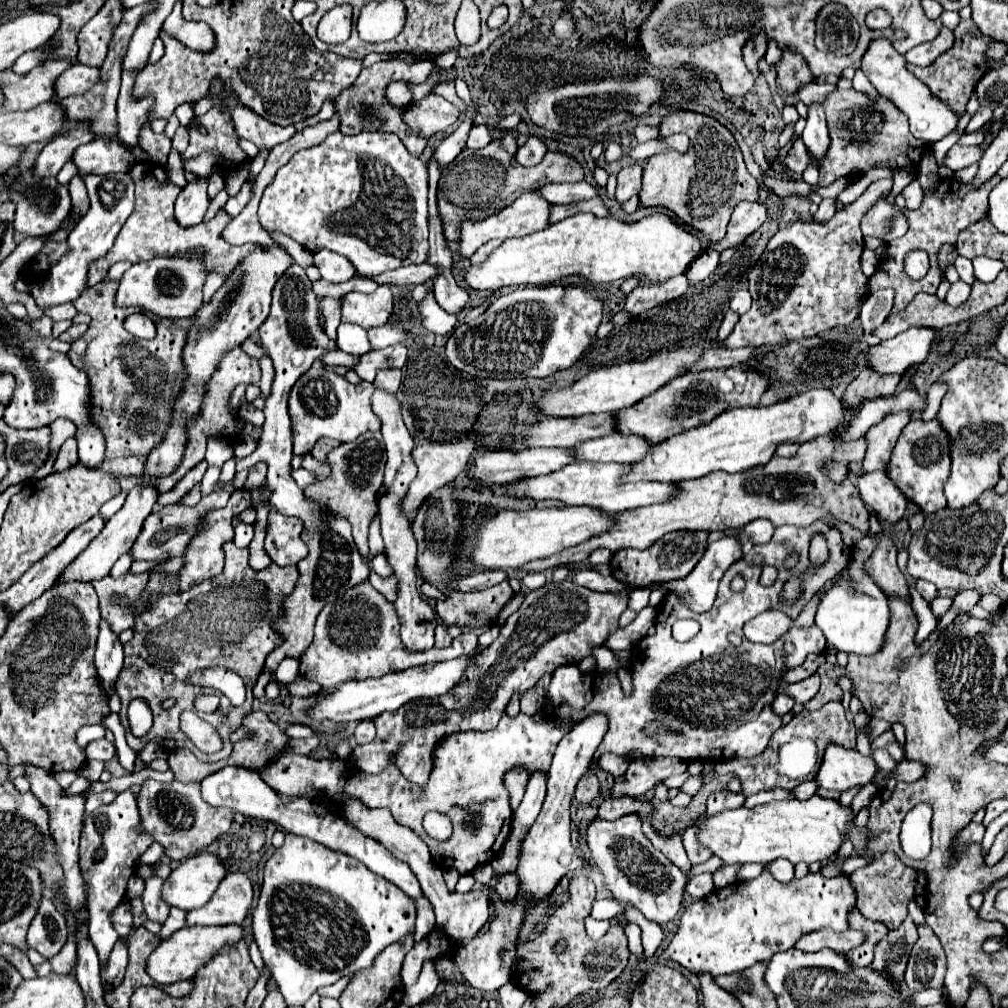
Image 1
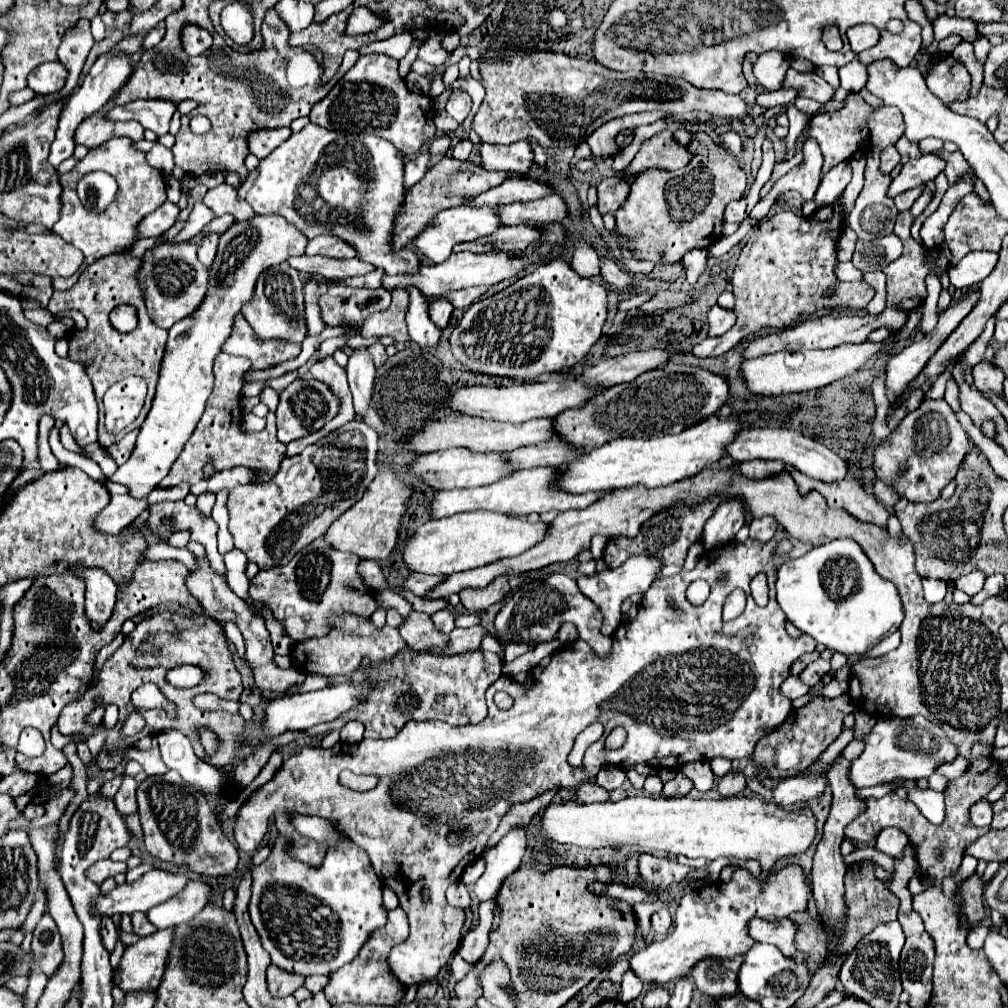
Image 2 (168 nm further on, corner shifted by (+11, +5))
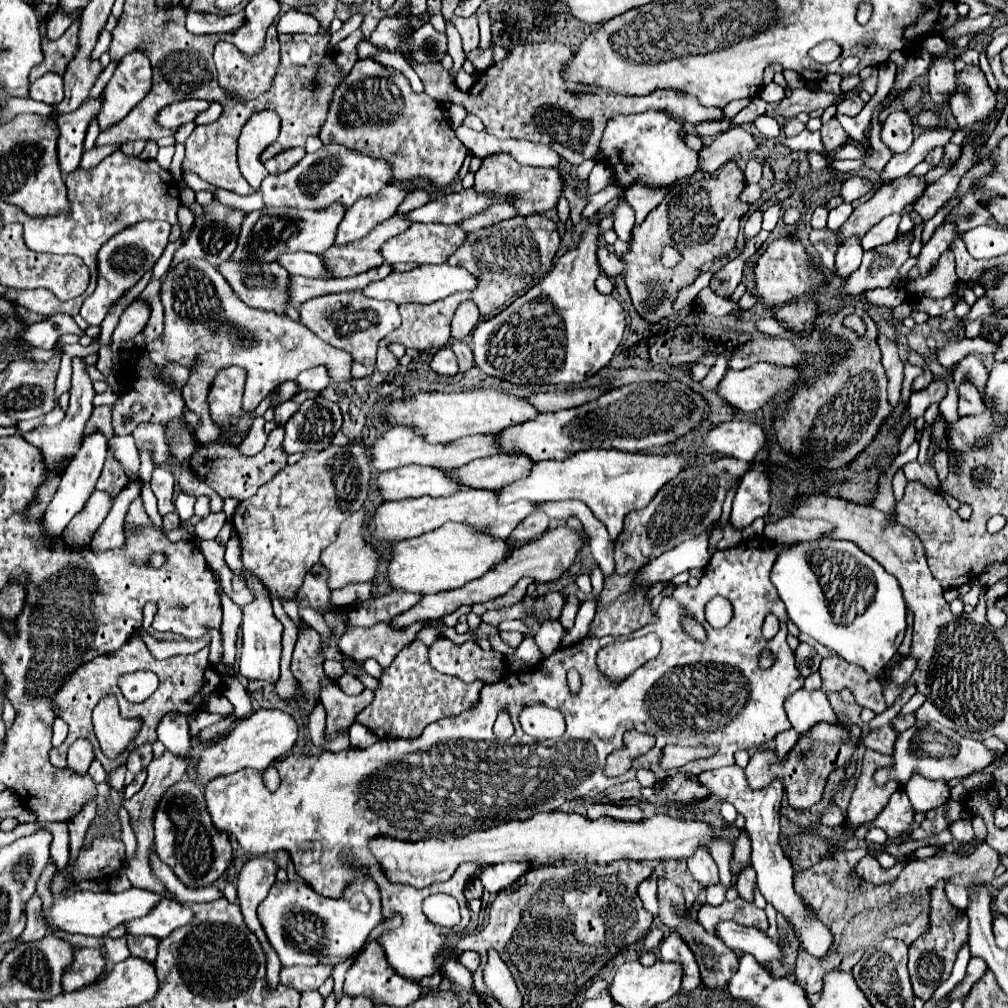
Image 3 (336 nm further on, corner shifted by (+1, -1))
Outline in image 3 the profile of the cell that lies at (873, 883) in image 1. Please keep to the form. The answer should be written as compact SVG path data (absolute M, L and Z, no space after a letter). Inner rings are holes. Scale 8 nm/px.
M853 842L853 846L847 846L845 850L841 850L837 856L833 856L833 858L823 858L823 860L819 860L817 864L813 864L811 868L807 868L805 872L799 872L797 876L795 876L795 892L801 896L801 900L803 900L803 904L831 930L831 934L833 934L833 944L831 944L831 952L827 952L827 956L823 956L823 960L819 960L817 956L811 956L809 952L803 952L803 950L799 950L799 956L797 956L797 962L795 962L795 976L797 976L797 980L803 984L803 988L807 990L807 994L817 994L817 992L821 992L821 988L823 988L823 976L827 974L827 972L831 972L831 968L839 968L839 970L843 970L843 972L851 972L851 968L859 962L859 954L863 954L863 948L869 948L871 944L875 944L877 940L883 940L883 938L897 938L897 940L903 940L905 944L911 944L915 938L919 938L925 930L927 930L927 912L929 912L929 886L931 884L935 884L939 878L945 878L947 882L953 882L953 884L973 884L973 882L981 882L983 884L983 880L991 880L991 876L993 876L993 872L995 872L995 868L999 866L999 858L1001 858L1001 854L997 854L991 846L987 846L985 842L983 844L979 844L977 848L975 848L975 852L971 854L971 856L961 856L961 854L943 854L941 858L939 856L933 856L933 858L925 858L925 860L913 860L901 874L899 874L899 878L895 880L895 884L883 884L883 886L875 886L875 884L871 884L871 882L867 882L867 880L863 880L863 878L859 878L857 874L855 874L855 864L857 864L857 860L859 860L859 854L857 854L857 850L859 850L859 844L855 844Z

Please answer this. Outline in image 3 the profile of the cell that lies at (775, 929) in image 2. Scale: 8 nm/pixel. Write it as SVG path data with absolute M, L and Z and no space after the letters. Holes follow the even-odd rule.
M719 922L717 936L735 952L753 954L761 962L781 962L783 946L759 928L739 926L735 922Z

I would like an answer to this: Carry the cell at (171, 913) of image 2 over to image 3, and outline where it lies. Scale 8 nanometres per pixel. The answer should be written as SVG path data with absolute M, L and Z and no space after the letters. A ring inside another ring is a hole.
M163 898L153 910L151 914L147 914L145 918L137 918L127 922L127 932L135 934L135 936L155 936L155 938L165 938L169 936L173 930L191 924L193 920L193 912L189 906L177 902L175 898Z

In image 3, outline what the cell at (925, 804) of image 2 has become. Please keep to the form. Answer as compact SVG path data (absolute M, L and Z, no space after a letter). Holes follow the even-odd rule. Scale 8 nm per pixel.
M955 820L947 826L947 830L953 834L953 842L955 844L963 844L963 842L969 842L973 838L973 828L971 828L971 820Z

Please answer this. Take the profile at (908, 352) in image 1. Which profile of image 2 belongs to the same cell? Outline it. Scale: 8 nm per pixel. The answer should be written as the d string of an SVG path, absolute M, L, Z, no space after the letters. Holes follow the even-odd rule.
M861 342L861 344L845 344L831 350L781 350L775 354L765 354L753 360L745 360L741 364L741 376L747 384L747 390L751 394L759 396L777 396L787 392L803 392L803 390L815 390L821 386L827 386L841 376L849 376L851 372L859 370L875 352L879 352L881 344L877 342Z

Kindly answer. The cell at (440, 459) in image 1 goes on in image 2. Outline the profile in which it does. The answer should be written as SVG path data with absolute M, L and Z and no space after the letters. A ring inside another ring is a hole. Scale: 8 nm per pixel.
M379 468L375 480L369 484L367 492L363 498L351 506L347 512L343 512L323 534L323 540L333 548L333 550L343 550L359 556L361 560L383 560L391 554L395 540L397 540L397 530L399 530L399 520L407 510L407 500L411 496L411 488L405 480L399 480L391 468Z

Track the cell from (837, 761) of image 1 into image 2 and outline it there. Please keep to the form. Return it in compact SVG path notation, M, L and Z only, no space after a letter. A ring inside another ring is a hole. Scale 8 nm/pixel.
M925 716L911 718L879 718L871 732L862 738L865 748L859 758L851 764L851 782L855 788L869 788L883 782L893 782L897 778L903 780L919 780L929 778L941 764L953 762L959 752L953 742L945 736L945 732L929 722Z

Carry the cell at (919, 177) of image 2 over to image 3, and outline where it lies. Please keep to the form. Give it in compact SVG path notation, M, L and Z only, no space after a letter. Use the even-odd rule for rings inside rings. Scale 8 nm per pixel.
M907 174L891 184L879 186L867 202L863 202L853 210L849 220L837 232L837 240L841 242L843 238L855 236L855 234L863 236L881 218L889 214L901 214L905 206L919 200L919 196L923 194L923 188L927 188L925 176L915 176L915 174Z

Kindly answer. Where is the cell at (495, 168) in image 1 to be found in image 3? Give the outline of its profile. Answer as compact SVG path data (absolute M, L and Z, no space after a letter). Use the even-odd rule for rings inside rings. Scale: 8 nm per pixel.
M397 214L381 222L367 238L347 246L329 248L327 252L323 252L323 258L327 260L327 268L331 268L331 276L353 276L381 266L385 262L383 256L379 256L381 244L385 244L391 236L405 232L409 226L411 220L407 220L407 214Z

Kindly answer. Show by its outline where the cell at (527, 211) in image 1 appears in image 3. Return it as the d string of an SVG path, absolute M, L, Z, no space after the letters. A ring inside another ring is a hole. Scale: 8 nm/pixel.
M413 224L403 234L385 242L381 254L389 264L443 264L463 240L467 240L467 234L457 224Z

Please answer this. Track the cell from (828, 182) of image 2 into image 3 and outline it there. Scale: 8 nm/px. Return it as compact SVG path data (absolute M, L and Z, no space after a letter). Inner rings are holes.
M851 176L841 186L841 198L845 204L855 202L869 192L871 192L871 182L867 178L861 178L861 176Z

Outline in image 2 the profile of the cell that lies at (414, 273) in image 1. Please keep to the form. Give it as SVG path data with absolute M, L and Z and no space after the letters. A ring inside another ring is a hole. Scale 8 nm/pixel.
M291 256L289 266L293 266L299 272L307 272L307 274L319 274L327 280L345 280L351 276L359 276L359 274L367 274L371 272L375 266L361 262L359 258L353 260L335 260L335 258L327 258L327 256Z

